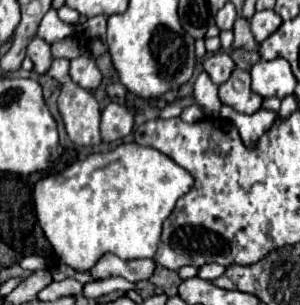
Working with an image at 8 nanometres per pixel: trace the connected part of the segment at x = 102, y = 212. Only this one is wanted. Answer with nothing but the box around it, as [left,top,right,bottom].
[34,142,192,272]

